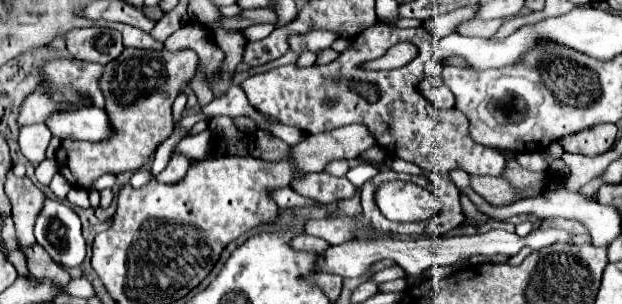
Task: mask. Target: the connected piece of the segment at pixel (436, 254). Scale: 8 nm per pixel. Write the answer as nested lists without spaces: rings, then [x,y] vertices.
[[[490,230],[486,234],[474,234],[474,236],[422,236],[412,240],[398,240],[398,238],[376,238],[376,240],[362,240],[362,242],[348,242],[342,246],[330,246],[322,256],[318,256],[318,270],[338,274],[342,278],[358,278],[368,272],[368,268],[384,258],[390,258],[392,262],[400,264],[408,276],[418,276],[418,272],[424,272],[426,268],[432,268],[436,264],[456,264],[458,260],[470,258],[472,254],[508,254],[514,256],[524,246],[524,238],[516,234],[508,234],[506,230]]]

